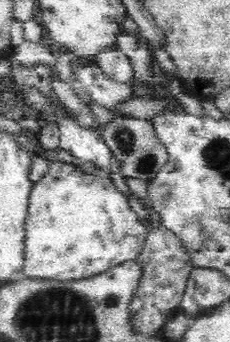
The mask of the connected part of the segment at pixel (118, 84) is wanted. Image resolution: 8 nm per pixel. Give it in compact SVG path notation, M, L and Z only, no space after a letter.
M97 65L82 67L74 78L76 83L72 84L73 87L88 105L92 100L110 108L132 96L132 79L112 80Z

